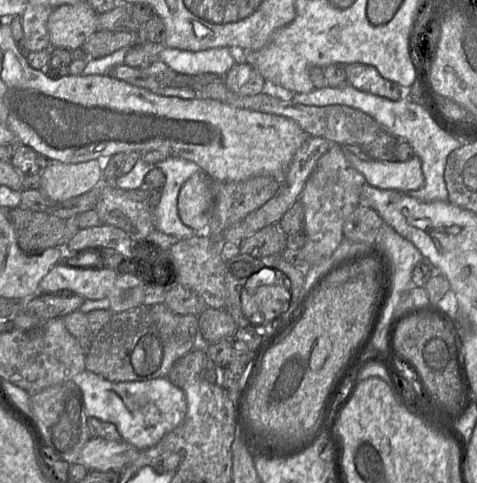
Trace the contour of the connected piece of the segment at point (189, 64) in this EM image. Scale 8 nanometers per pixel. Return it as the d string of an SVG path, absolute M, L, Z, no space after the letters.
M175 48L161 50L158 60L181 74L214 74L224 77L236 64L230 48L211 48L202 51L187 51Z

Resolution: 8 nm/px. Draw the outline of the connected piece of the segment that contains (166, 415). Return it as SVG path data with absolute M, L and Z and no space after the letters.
M89 370L73 377L83 394L87 417L113 423L122 439L137 450L156 445L185 419L187 400L182 389L168 377L143 381L113 382Z

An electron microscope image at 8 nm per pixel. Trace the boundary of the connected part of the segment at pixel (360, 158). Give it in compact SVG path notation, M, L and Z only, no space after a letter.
M345 148L345 155L351 166L373 187L407 193L424 183L421 160L416 155L406 162L370 159L362 155L362 148Z

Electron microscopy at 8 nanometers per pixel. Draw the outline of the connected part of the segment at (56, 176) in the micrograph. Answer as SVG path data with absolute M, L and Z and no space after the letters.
M102 160L80 163L51 163L40 171L40 190L51 200L63 202L82 195L101 184Z

